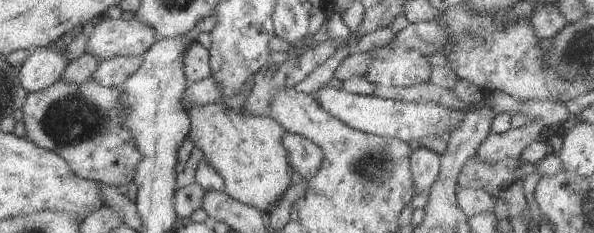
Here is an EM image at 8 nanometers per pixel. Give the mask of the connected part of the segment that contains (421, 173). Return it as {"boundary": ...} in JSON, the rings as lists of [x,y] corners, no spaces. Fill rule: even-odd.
{"boundary":[[[418,147],[411,151],[410,166],[418,194],[428,190],[436,182],[441,167],[441,157],[433,150]]]}

